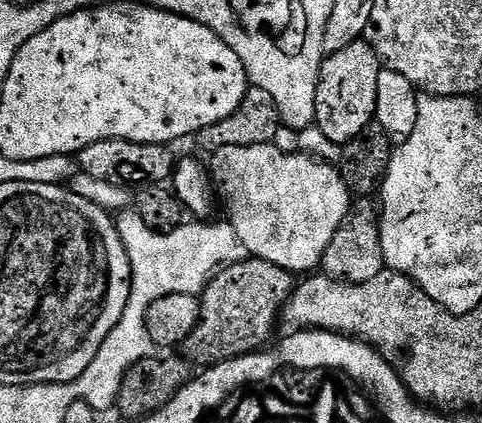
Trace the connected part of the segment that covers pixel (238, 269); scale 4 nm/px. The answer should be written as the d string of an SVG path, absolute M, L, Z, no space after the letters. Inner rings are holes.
M248 256L242 262L234 262L230 266L221 267L200 295L199 322L192 328L185 342L181 344L181 353L195 367L205 368L221 362L232 362L236 358L250 356L250 353L253 355L261 351L271 341L269 338L274 334L274 325L283 317L295 285L296 278L291 271L280 268L263 258Z

